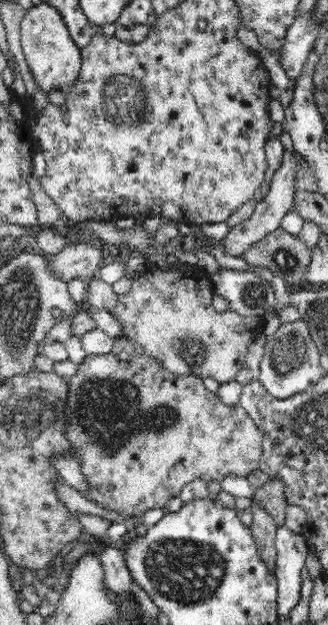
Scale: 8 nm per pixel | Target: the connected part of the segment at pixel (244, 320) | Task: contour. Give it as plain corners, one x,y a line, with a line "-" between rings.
148,261
130,292
118,295
110,314
122,325
118,338
138,344
150,358
156,358
164,367
178,375
212,376
219,384
234,381
236,374
245,367
248,348
262,328
263,320
246,317
232,308
216,312
213,298
198,300
198,279
206,280
204,269
179,263
173,267
154,267

